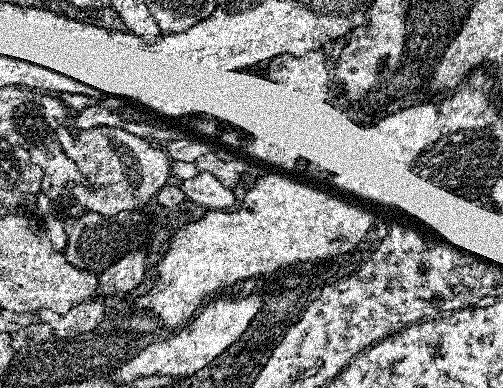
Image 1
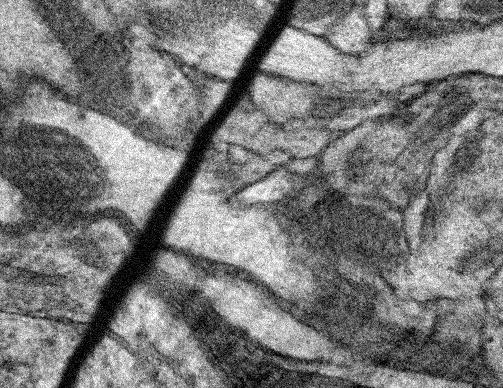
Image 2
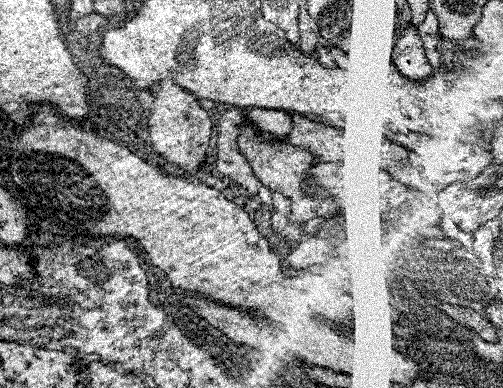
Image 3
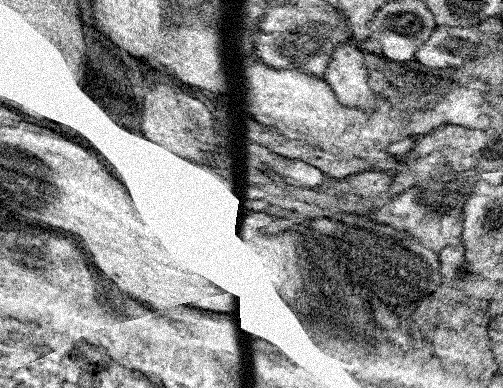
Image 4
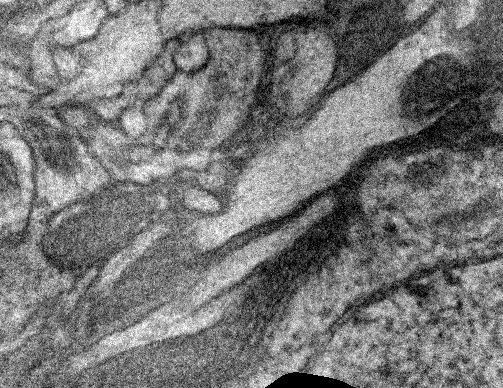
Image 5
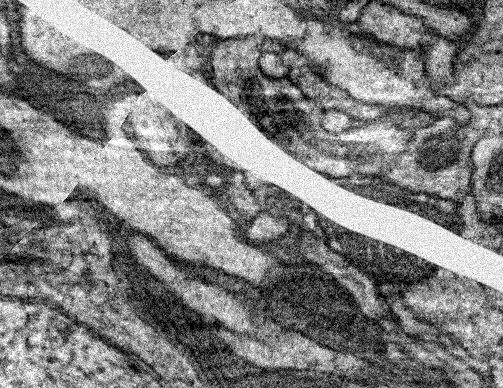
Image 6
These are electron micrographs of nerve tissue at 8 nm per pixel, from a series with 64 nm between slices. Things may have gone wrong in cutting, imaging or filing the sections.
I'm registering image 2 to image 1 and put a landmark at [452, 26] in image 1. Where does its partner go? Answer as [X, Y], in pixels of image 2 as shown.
[78, 48]

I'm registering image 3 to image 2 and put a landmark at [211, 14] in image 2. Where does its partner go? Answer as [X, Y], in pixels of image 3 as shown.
[231, 49]

